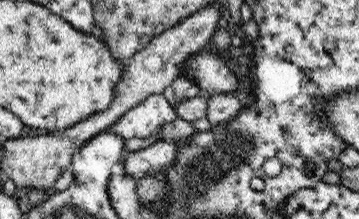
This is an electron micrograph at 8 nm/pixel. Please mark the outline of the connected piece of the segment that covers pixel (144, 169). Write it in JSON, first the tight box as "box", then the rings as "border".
{"box":[123,140,177,179],"border":[[[157,140],[141,150],[127,152],[123,169],[125,174],[133,175],[135,179],[153,175],[155,171],[163,169],[165,165],[175,164],[175,155],[177,155],[175,142]]]}

